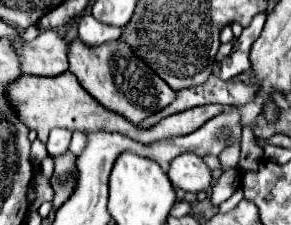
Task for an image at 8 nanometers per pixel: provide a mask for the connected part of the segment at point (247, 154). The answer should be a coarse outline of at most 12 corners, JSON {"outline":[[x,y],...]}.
{"outline":[[252,124],[242,132],[240,168],[256,170],[264,156],[256,146]]}

